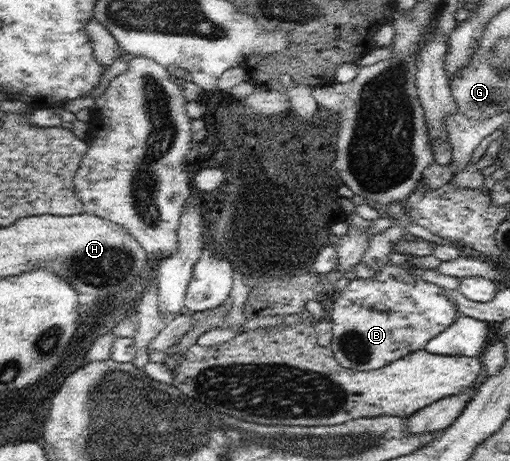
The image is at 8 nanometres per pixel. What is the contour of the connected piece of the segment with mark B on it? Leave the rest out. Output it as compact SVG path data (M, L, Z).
M404 254L406 262L392 265L390 261L380 270L378 277L359 278L351 280L342 291L334 293L333 303L328 318L333 328L333 339L330 349L338 363L353 371L376 370L425 348L431 338L446 330L459 315L455 304L443 293L443 288L415 276L415 270L420 269L412 263L416 256Z

